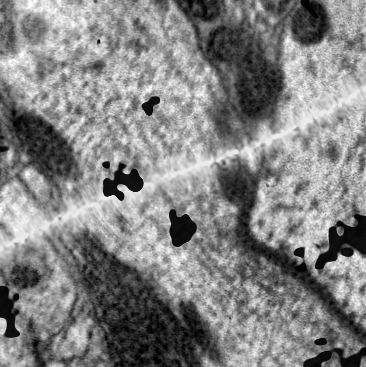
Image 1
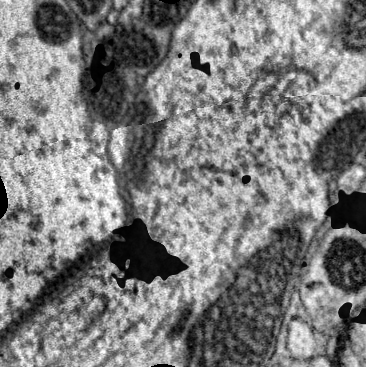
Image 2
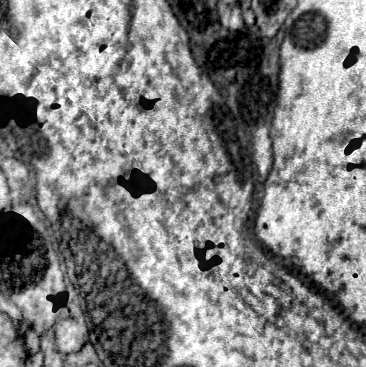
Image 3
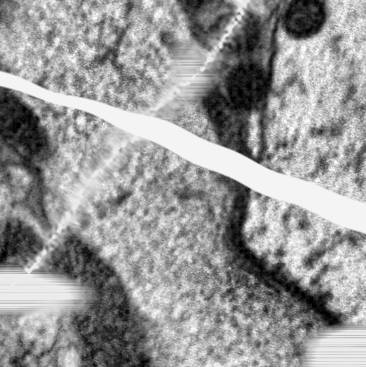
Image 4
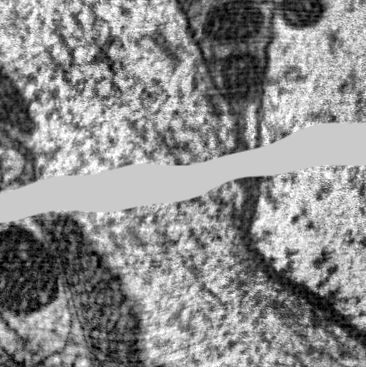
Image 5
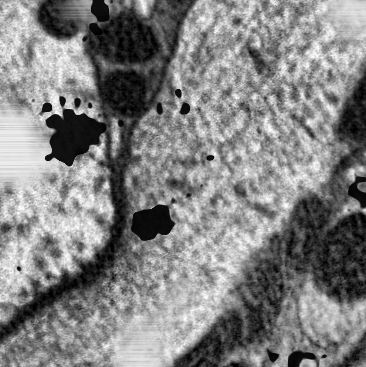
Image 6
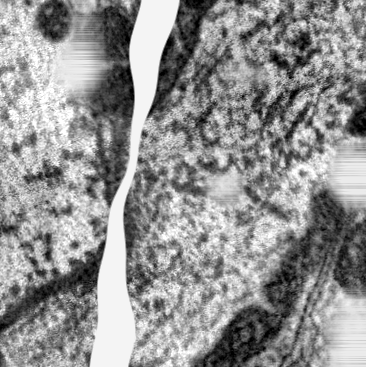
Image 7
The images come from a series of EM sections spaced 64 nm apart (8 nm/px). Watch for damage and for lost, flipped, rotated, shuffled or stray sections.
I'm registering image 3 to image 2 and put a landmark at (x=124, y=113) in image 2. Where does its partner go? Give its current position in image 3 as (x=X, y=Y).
(x=238, y=120)

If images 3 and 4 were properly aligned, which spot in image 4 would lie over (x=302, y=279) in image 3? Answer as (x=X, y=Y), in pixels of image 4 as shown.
(x=288, y=284)

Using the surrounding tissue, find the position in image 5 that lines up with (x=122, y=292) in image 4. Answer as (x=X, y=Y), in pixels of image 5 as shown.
(x=135, y=302)

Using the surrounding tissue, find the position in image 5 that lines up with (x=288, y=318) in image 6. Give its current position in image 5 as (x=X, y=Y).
(x=78, y=339)

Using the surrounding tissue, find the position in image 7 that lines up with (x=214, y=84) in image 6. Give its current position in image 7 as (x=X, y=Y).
(x=229, y=86)

